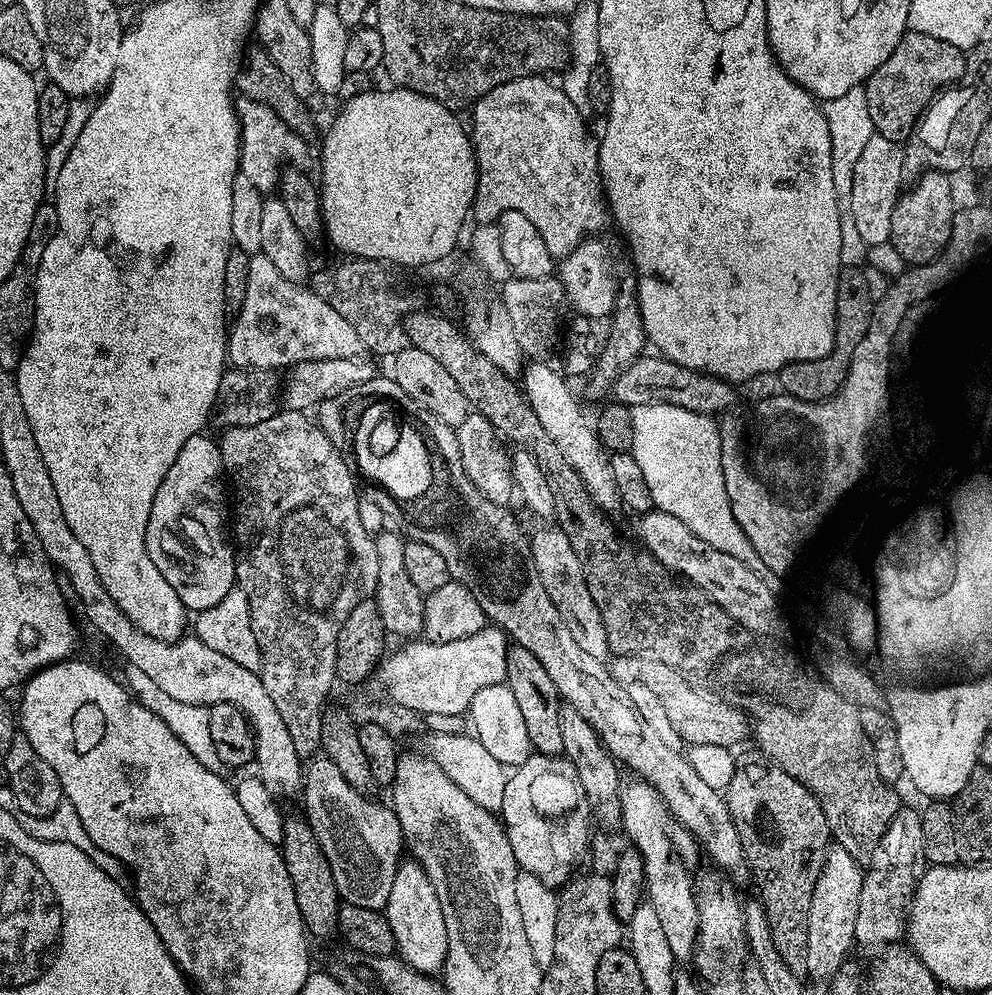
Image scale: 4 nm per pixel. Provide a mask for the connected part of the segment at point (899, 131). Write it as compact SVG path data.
M905 31L894 46L894 54L863 85L873 129L881 136L904 142L938 90L959 81L965 72L966 56L961 48L942 42L942 38L930 38L930 34Z

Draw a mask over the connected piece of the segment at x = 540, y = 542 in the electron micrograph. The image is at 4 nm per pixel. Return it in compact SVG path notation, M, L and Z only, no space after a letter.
M559 531L540 532L530 540L530 563L532 571L542 582L542 590L550 594L550 602L554 602L554 610L558 610L558 618L562 618L562 626L570 630L574 642L586 650L586 654L597 658L609 655L606 634L602 626L601 615L594 606L594 600L590 598L590 592L586 590L584 571L580 566L580 559L567 538Z

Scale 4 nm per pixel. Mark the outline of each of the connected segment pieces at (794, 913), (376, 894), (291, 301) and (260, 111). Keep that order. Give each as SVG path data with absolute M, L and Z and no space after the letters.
M767 762L760 764L743 764L737 767L730 778L730 786L724 789L722 795L728 804L730 818L734 822L736 842L743 859L748 860L752 872L756 875L756 884L760 887L758 899L764 905L764 913L770 925L770 938L774 940L774 950L779 957L794 972L803 977L807 973L806 966L806 934L808 933L808 915L810 902L814 894L814 886L818 874L824 865L824 857L830 847L830 837L826 826L826 814L808 788L802 786L790 774L780 768L774 768Z
M316 758L309 764L312 765L310 765L309 768L307 765L302 772L302 797L304 796L304 809L302 809L302 812L308 821L308 825L314 830L314 838L318 838L318 846L322 846L322 854L326 854L326 862L330 862L330 870L334 874L334 882L340 891L341 901L343 901L344 904L352 904L356 908L375 908L377 910L383 910L388 904L390 886L394 886L396 871L400 869L402 863L400 851L405 851L406 848L404 832L400 829L400 823L398 822L395 812L392 811L391 807L384 805L383 808L382 805L375 804L372 800L367 800L369 797L365 795L365 793L354 790L354 786L350 786L350 782L346 782L346 778L342 778L342 773L338 770L338 766L334 766L334 762L323 758Z
M252 254L248 258L246 274L246 298L235 313L227 329L227 359L238 368L267 368L269 370L291 369L303 360L325 360L326 358L351 358L360 356L362 345L354 326L330 306L322 302L311 287L301 286L282 278L274 262L263 254Z
M240 98L235 101L236 117L240 119L240 171L253 186L265 194L277 191L280 183L280 174L286 166L307 169L309 141L298 135L274 110L268 105Z

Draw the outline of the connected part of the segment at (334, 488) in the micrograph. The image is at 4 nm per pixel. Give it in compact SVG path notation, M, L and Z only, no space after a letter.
M278 410L266 422L258 422L258 426L238 426L223 429L219 437L220 457L224 463L227 479L236 487L234 496L234 551L236 553L236 578L238 587L244 591L250 606L250 626L254 630L254 639L260 651L260 681L266 686L266 694L274 702L282 722L286 722L286 730L290 733L290 742L294 742L294 750L301 758L312 758L320 752L322 738L322 714L329 703L328 695L332 692L332 684L337 683L336 659L338 658L338 633L342 630L342 622L350 615L350 610L358 606L358 602L369 599L375 593L378 582L378 554L374 536L366 532L359 518L359 501L356 496L356 484L352 481L353 469L349 461L336 451L326 434L315 423L307 420L300 410Z

